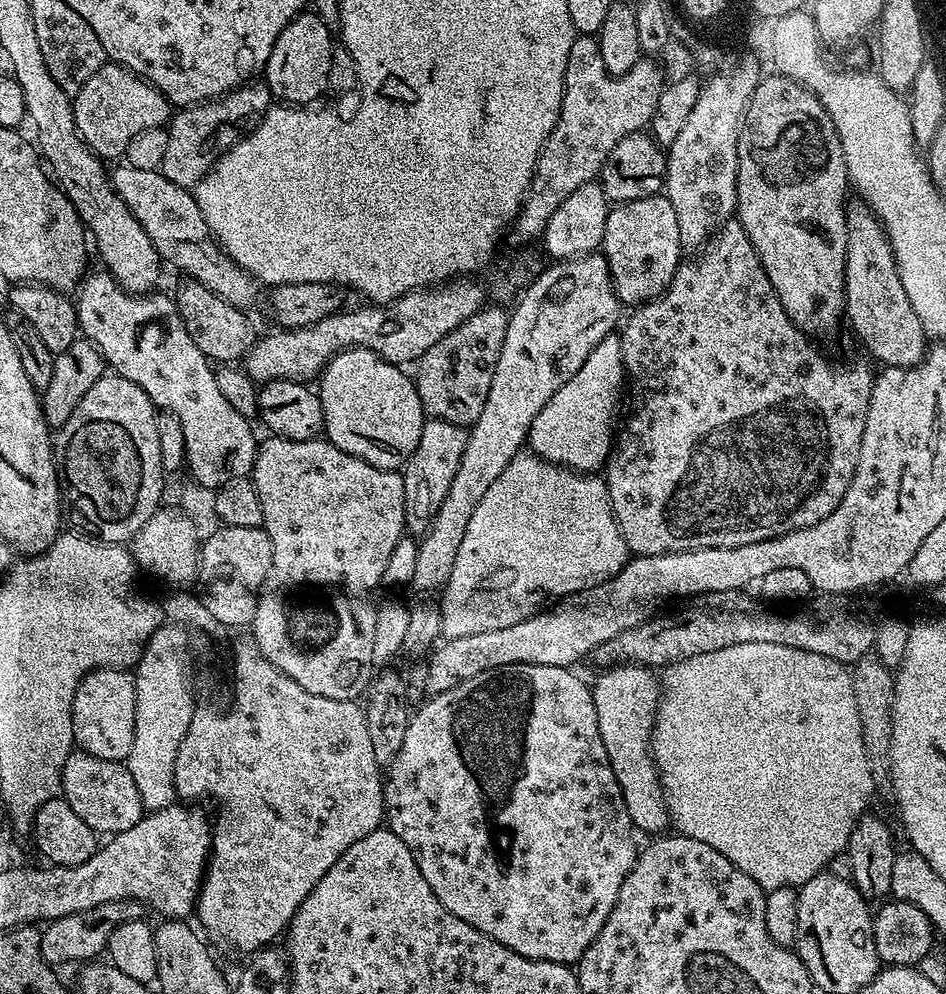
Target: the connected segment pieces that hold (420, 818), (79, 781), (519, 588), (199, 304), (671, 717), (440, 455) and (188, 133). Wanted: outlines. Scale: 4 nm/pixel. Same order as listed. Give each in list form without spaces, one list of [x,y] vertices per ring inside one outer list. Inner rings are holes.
[[[502,666],[497,672],[478,674],[478,678],[462,682],[454,686],[454,690],[425,699],[411,713],[402,750],[398,750],[394,762],[387,765],[384,780],[387,827],[406,842],[410,854],[414,854],[414,862],[418,862],[418,870],[422,870],[422,878],[430,882],[430,890],[434,890],[438,902],[442,902],[450,914],[462,918],[462,922],[482,930],[482,934],[526,958],[569,966],[579,962],[590,942],[598,938],[598,930],[602,930],[606,918],[610,918],[610,910],[614,910],[614,902],[618,902],[618,890],[622,890],[622,882],[626,882],[626,874],[630,874],[638,851],[637,833],[626,810],[624,791],[618,786],[606,746],[602,746],[602,734],[598,734],[598,710],[594,710],[592,689],[574,673],[572,668],[558,666]]]
[[[73,751],[64,767],[62,799],[97,834],[115,834],[130,830],[146,815],[142,798],[131,772],[123,763],[94,758],[89,752]]]
[[[522,450],[508,463],[506,470],[502,470],[502,474],[498,474],[498,479],[490,485],[490,490],[486,490],[482,502],[478,502],[478,510],[474,510],[473,516],[470,517],[470,526],[466,526],[466,535],[462,537],[462,546],[458,546],[458,558],[454,558],[454,574],[450,574],[450,582],[444,591],[444,599],[440,602],[440,631],[447,638],[463,638],[465,634],[482,634],[486,630],[503,630],[506,626],[514,626],[514,622],[522,622],[526,618],[530,618],[534,613],[541,611],[549,602],[562,600],[565,596],[573,596],[575,592],[584,592],[587,588],[594,588],[596,585],[601,584],[602,581],[609,580],[611,576],[622,571],[629,559],[630,553],[626,542],[622,538],[622,530],[618,528],[618,522],[612,513],[610,498],[608,497],[608,486],[603,479],[596,474],[585,474],[583,472],[574,472],[571,468],[562,468],[558,464],[551,464],[549,460],[543,460],[541,456],[535,455],[531,451]]]
[[[185,279],[183,283],[184,285],[174,292],[176,312],[182,318],[182,326],[186,326],[186,334],[194,338],[194,346],[198,346],[198,350],[202,350],[202,354],[207,356],[209,361],[220,366],[243,361],[258,339],[258,331],[256,332],[252,325],[249,313],[245,309],[230,306],[230,302],[218,298],[214,290],[206,290],[202,282]]]
[[[743,644],[742,646],[726,646],[722,650],[714,650],[710,654],[698,654],[698,658],[683,660],[677,664],[670,664],[662,672],[662,699],[660,707],[656,710],[656,727],[654,729],[654,755],[656,766],[660,769],[660,782],[664,785],[664,794],[668,798],[668,814],[673,825],[677,824],[675,831],[685,836],[696,836],[698,842],[712,844],[714,850],[722,854],[722,858],[730,858],[734,866],[744,869],[746,874],[758,882],[758,886],[777,886],[779,888],[791,888],[805,884],[810,876],[816,876],[825,871],[828,861],[834,858],[834,854],[845,851],[848,845],[848,834],[854,830],[855,824],[860,821],[860,813],[869,811],[867,806],[876,792],[876,783],[870,774],[870,762],[864,757],[866,746],[862,742],[862,718],[856,716],[858,698],[854,696],[854,682],[847,667],[841,666],[833,660],[825,660],[822,654],[810,654],[809,652],[793,652],[790,646],[770,646],[769,644]]]
[[[425,419],[422,438],[418,438],[414,454],[410,454],[407,464],[402,469],[404,527],[413,537],[423,536],[431,526],[438,506],[442,506],[442,498],[446,498],[446,490],[450,490],[450,482],[454,482],[454,474],[458,474],[458,462],[462,462],[467,441],[468,434],[465,429],[450,422]]]
[[[244,82],[224,96],[206,100],[203,104],[189,104],[171,113],[166,127],[166,154],[162,158],[159,171],[170,182],[189,190],[198,182],[228,149],[235,146],[260,125],[264,115],[274,104],[274,97],[268,85],[263,82]]]

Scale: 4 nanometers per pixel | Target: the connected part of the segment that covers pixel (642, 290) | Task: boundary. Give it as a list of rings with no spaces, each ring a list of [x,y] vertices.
[[[667,195],[647,196],[609,207],[602,255],[610,266],[612,285],[621,305],[639,306],[664,295],[682,262],[678,218]]]

